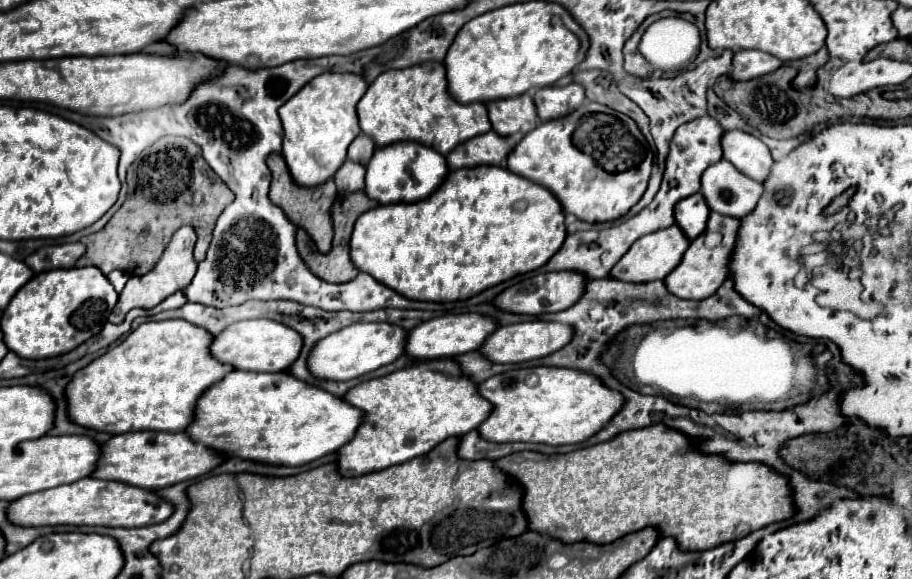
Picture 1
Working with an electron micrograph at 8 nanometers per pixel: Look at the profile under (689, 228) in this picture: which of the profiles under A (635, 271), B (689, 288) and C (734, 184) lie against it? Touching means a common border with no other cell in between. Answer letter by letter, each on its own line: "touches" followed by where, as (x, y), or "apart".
A: touches (683, 231)
B: touches (707, 221)
C: touches (706, 200)

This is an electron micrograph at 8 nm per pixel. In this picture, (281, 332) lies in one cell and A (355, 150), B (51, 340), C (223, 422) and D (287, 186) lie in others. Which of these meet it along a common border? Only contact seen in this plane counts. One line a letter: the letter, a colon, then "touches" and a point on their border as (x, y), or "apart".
A: apart
B: apart
C: touches (260, 371)
D: apart

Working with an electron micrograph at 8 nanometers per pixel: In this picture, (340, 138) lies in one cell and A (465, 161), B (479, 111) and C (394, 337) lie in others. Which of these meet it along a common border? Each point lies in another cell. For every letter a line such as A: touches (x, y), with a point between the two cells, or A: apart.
A: apart
B: touches (356, 110)
C: apart

